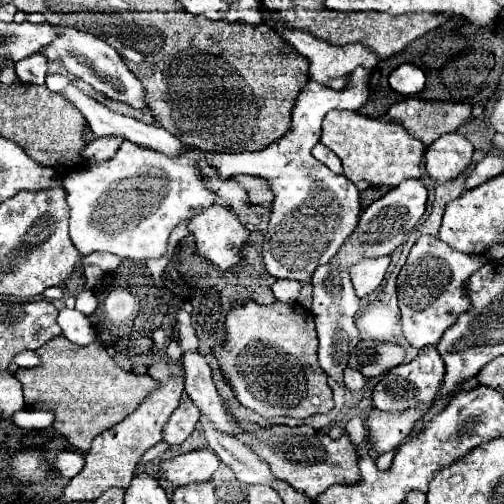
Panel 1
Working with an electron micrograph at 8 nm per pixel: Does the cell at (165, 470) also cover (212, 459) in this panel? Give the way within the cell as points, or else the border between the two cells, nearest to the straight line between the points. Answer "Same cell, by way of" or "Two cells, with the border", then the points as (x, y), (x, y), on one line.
Same cell, by way of (187, 467)

